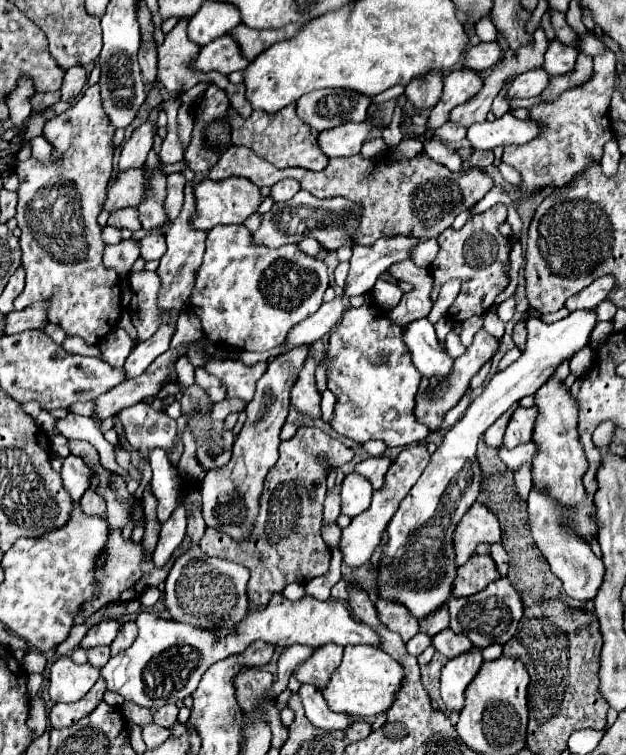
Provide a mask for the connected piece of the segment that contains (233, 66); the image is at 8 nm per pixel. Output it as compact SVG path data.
M223 35L201 47L201 51L193 63L193 69L201 71L201 73L219 71L223 75L229 75L233 71L243 71L247 65L249 63L241 55L239 45L233 41L233 37Z

